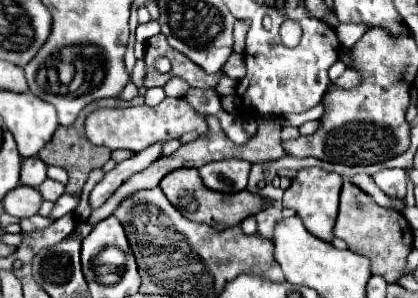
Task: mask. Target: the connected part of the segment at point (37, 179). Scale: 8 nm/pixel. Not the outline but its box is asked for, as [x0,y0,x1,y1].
[20,156,46,186]

